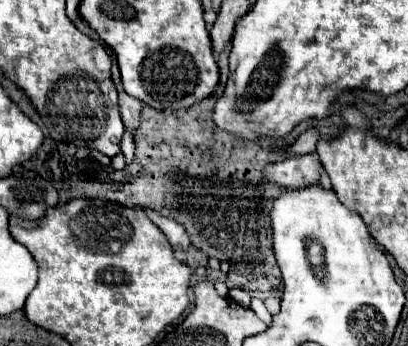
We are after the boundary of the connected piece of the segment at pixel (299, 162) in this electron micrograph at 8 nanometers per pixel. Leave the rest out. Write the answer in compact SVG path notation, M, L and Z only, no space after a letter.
M293 155L285 161L267 165L265 179L289 189L317 185L321 179L321 163L313 155Z

